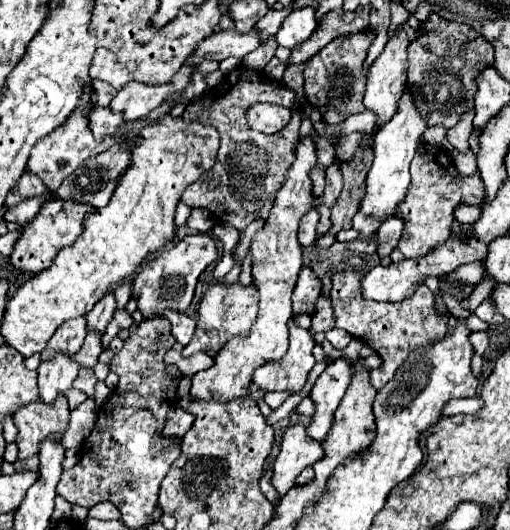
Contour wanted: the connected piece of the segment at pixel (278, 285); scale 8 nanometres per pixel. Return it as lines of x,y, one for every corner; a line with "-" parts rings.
305,136
295,146
295,164
291,164
291,168
287,172
287,180
285,180
283,188
279,190
279,194
275,198
271,216
265,220
263,230
253,238
253,244
251,244
253,280
255,280
255,286
259,290
259,314
257,314
257,320
255,320
249,336
229,340
227,346
219,352
219,356
215,356
215,364
211,368
201,370
201,372
197,372
193,376
193,386
191,386
191,398
193,400
219,400
219,404
225,404
225,402
231,402
235,398
243,398
243,396
249,394
251,376
253,376
255,368
259,368
259,366
263,366
263,364
267,364
271,360
281,360
287,354
287,344
289,344
287,322
293,318
291,294
293,294
293,288
297,284
299,270
303,266
303,252
301,252
301,244
297,240
297,226
299,226
299,220
305,216
305,212
311,210
313,204
315,204
313,182
309,178
309,172
311,172
311,168
315,168
315,164
317,164
315,142
309,136

